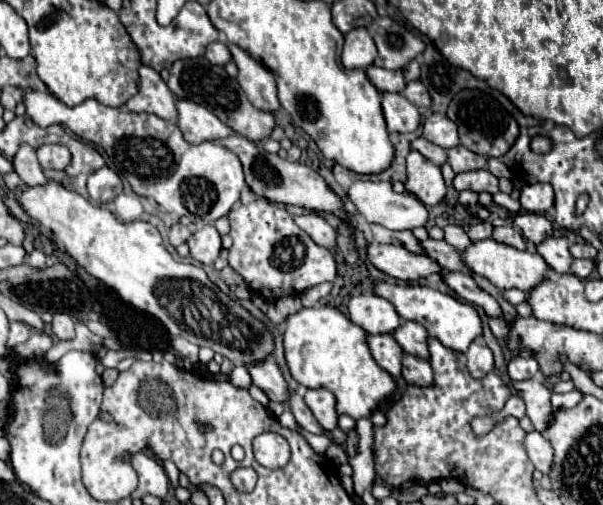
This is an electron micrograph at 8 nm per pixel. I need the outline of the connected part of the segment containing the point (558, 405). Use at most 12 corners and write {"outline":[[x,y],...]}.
{"outline":[[573,389],[569,393],[553,393],[553,409],[575,407],[583,393]]}

